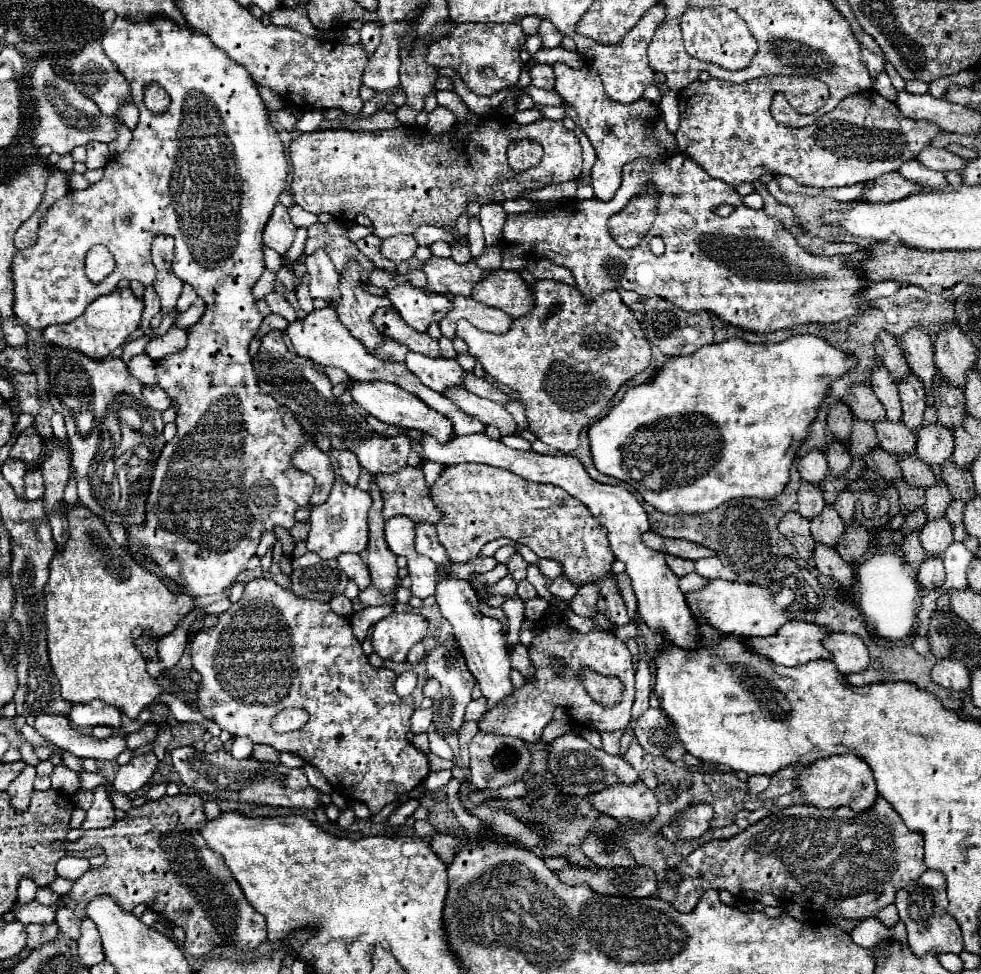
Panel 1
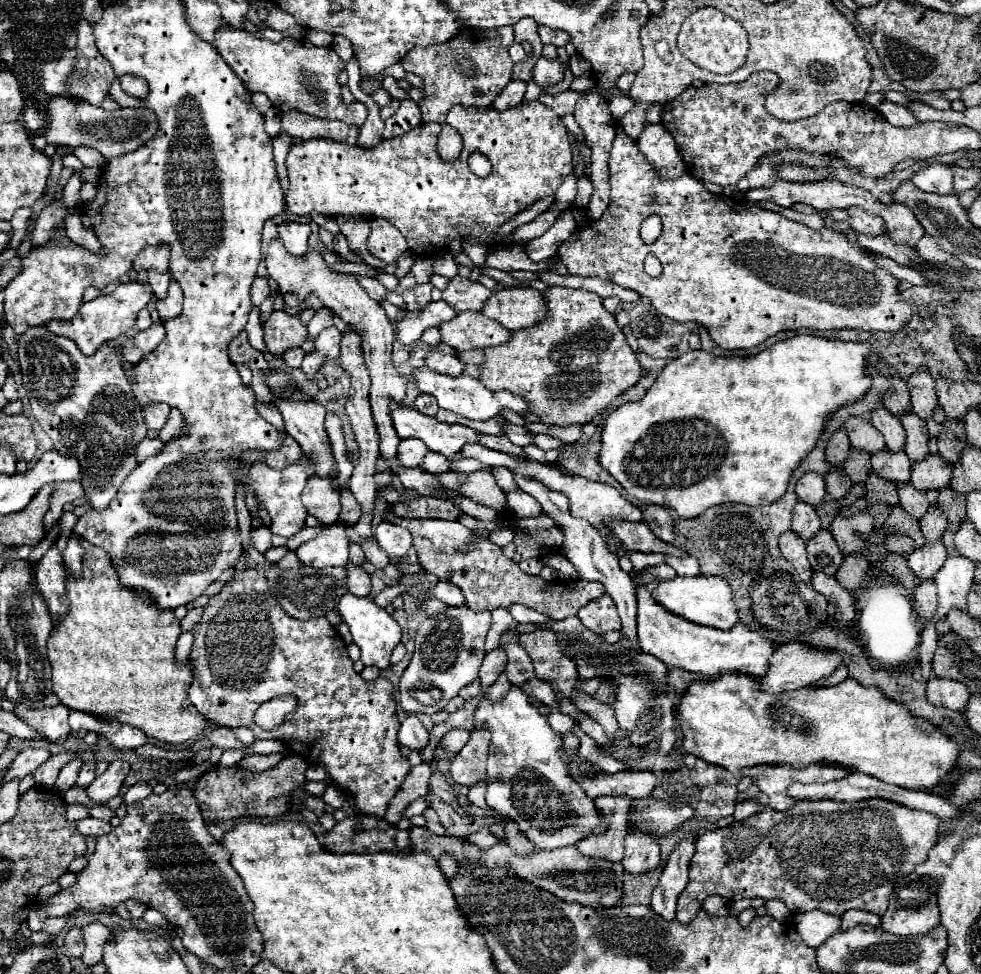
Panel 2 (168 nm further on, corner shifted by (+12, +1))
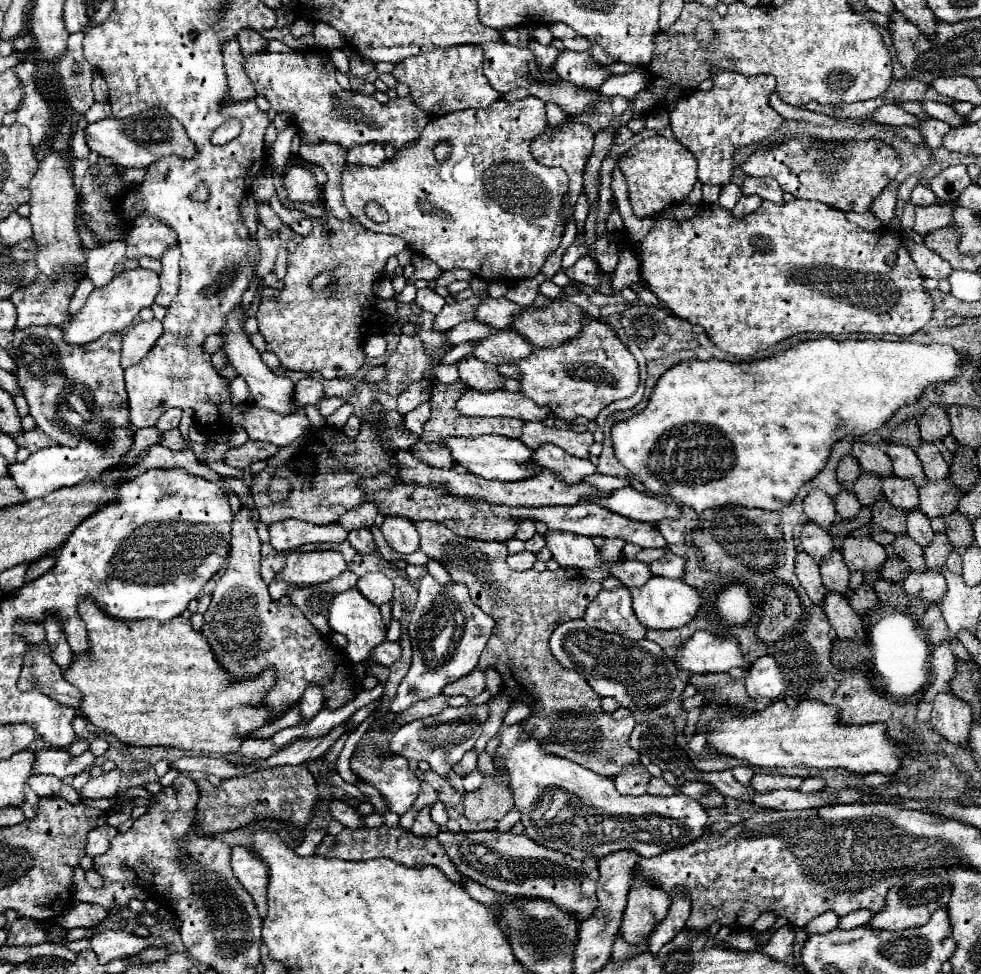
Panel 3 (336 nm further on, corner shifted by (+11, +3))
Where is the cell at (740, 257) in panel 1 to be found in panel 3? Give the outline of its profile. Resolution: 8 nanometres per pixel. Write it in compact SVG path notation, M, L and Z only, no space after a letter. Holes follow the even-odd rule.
M793 200L793 202L787 202L787 204L783 204L783 206L777 206L777 204L773 204L773 202L763 202L755 212L751 212L751 214L747 214L747 216L743 216L743 218L737 218L737 216L733 216L733 212L731 210L725 210L725 208L721 208L717 202L713 202L713 204L689 204L689 202L679 202L677 204L677 216L675 216L675 212L671 212L671 210L665 210L665 212L661 212L659 216L653 216L653 226L651 226L651 230L649 230L649 234L641 240L641 242L631 242L629 244L636 246L633 248L635 251L635 258L637 258L637 262L639 262L639 266L641 266L641 276L645 278L645 284L647 284L647 288L659 298L659 302L661 302L661 306L663 308L669 308L677 318L681 318L681 320L687 320L687 322L691 322L691 324L699 324L699 326L703 326L705 330L707 330L707 336L713 340L713 344L715 346L719 346L721 350L725 350L725 352L729 352L729 354L733 354L733 356L737 356L737 358L749 358L749 356L753 356L755 352L759 352L759 350L767 350L771 344L775 344L775 342L781 342L781 340L785 340L785 338L789 338L789 336L793 336L793 334L797 334L797 332L823 332L823 334L843 334L843 332L867 332L867 334L897 334L897 336L909 336L909 334L913 334L913 332L917 332L917 330L921 330L929 320L931 320L931 314L933 314L933 300L931 300L931 296L921 288L921 282L923 282L923 276L919 274L919 270L917 270L917 266L915 266L915 262L911 260L911 256L909 256L909 252L905 250L905 248L901 248L901 234L897 236L897 234L891 234L891 232L887 232L887 230L881 230L881 232L865 232L863 228L859 228L857 224L851 224L845 216L843 216L843 212L841 210L837 210L837 208L831 208L831 206L827 206L827 204L823 204L823 202L809 202L809 200ZM897 248L899 248L899 256L897 256L897 262L895 264L887 264L887 256L889 254L893 254L893 252L897 252Z

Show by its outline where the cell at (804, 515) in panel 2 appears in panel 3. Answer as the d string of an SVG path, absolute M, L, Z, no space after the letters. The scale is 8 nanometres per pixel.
M805 522L803 524L803 530L801 530L801 546L803 550L815 560L815 562L821 562L821 558L833 548L833 540L827 532L821 530L819 524L815 522Z

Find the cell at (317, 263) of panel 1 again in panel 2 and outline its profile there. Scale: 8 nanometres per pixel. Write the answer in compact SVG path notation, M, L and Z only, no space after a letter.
M284 222L278 226L278 236L290 254L300 256L300 254L304 254L306 246L308 246L310 226L300 224L300 222Z

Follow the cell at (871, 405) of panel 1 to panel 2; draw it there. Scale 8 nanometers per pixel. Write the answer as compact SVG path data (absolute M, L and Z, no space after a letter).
M850 418L846 422L846 434L850 440L850 446L856 450L864 450L868 454L876 454L884 450L884 438L880 432L864 418Z

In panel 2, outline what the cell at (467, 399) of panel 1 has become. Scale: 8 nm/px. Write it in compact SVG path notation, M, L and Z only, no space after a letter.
M506 424L504 432L506 432L506 436L508 436L508 438L510 438L510 440L512 440L516 446L520 446L520 448L534 444L534 440L532 440L532 434L530 434L526 428L522 428L522 426Z

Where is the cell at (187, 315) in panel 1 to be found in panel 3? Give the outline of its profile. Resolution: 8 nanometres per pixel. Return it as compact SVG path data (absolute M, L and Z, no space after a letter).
M171 248L161 258L161 264L163 264L163 270L159 274L161 292L157 294L155 302L161 304L161 306L165 306L165 308L173 302L173 298L179 292L179 256L181 256L179 248Z

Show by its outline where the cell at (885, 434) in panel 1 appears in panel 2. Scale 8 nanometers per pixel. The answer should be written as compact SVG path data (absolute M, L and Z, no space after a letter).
M882 450L882 452L872 454L872 470L880 478L886 478L888 482L906 484L906 482L910 482L912 464L904 452L892 454L888 450Z

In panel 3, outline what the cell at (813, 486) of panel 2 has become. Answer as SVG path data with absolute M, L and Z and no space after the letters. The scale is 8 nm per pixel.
M811 490L803 500L803 510L809 520L819 524L821 528L829 528L835 522L835 504L823 490Z

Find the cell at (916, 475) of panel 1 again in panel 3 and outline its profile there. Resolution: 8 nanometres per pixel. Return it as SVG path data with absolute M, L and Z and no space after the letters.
M911 510L907 514L907 534L917 540L917 544L927 544L929 536L933 536L933 530L929 526L929 518L921 510Z

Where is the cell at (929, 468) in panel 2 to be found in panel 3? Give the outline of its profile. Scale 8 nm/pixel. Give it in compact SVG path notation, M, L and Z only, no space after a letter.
M951 478L927 480L919 488L919 508L929 516L943 516L945 512L953 512L957 508L957 500L961 490L951 482Z

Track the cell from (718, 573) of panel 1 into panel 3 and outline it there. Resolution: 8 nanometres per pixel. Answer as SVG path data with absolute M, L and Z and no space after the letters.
M667 552L665 556L661 556L659 560L649 564L651 572L655 576L665 576L665 578L681 578L685 574L685 558Z

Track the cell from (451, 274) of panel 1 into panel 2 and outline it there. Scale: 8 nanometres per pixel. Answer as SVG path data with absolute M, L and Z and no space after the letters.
M454 276L442 296L444 302L448 302L456 312L482 312L482 306L492 296L492 290L484 288L480 282L470 282L468 278Z

